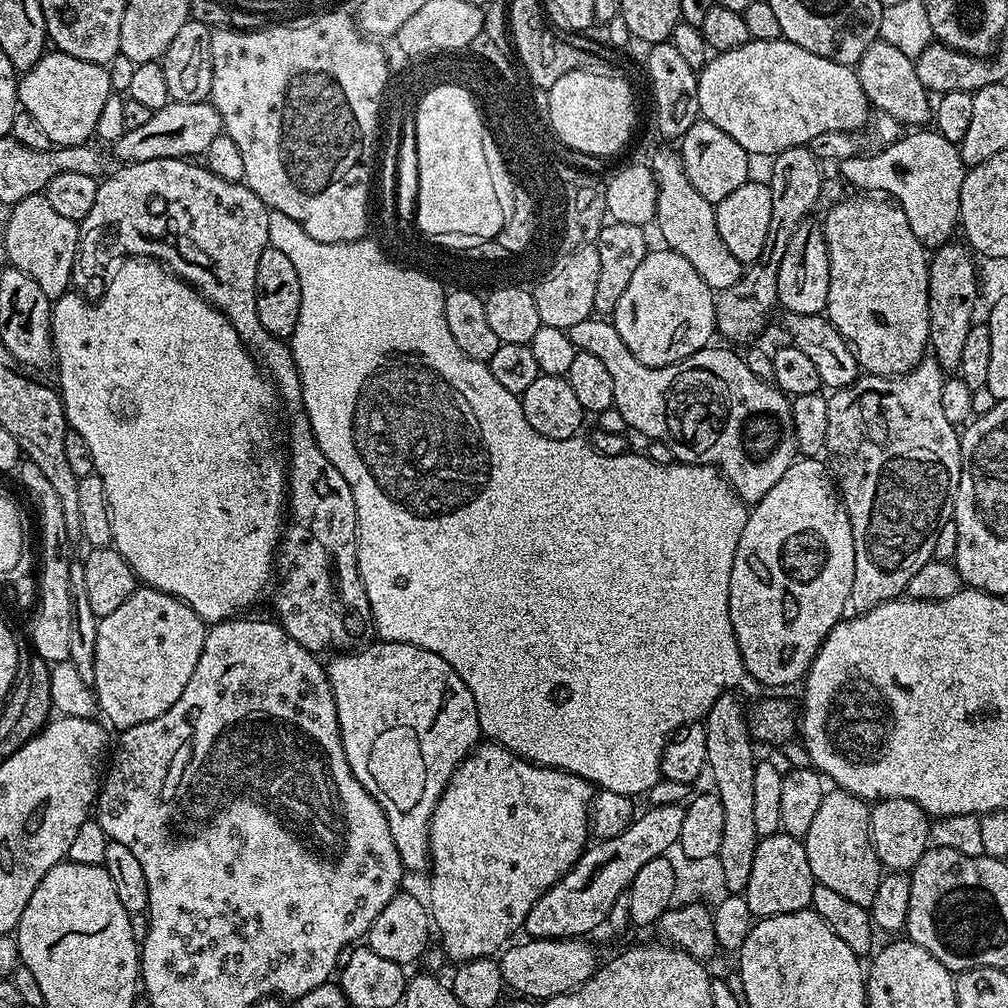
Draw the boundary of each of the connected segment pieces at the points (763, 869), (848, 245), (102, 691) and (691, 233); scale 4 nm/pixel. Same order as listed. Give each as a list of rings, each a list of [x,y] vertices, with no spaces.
[[[777,832],[761,839],[754,850],[754,866],[750,869],[750,882],[743,896],[753,917],[763,918],[805,911],[812,903],[812,871],[806,858],[803,839]]]
[[[852,196],[849,200],[838,201],[822,219],[830,258],[826,315],[838,334],[846,338],[856,354],[856,361],[867,375],[897,377],[917,368],[930,348],[930,256],[924,244],[914,238],[914,230],[910,230],[910,222],[906,222],[906,214],[899,204],[884,200],[875,200],[872,196]]]
[[[140,586],[137,587],[134,594],[130,594],[130,598],[126,598],[126,602],[122,602],[122,606],[118,606],[118,610],[114,610],[114,614],[99,617],[97,624],[100,625],[96,628],[96,645],[92,648],[93,660],[90,680],[95,687],[96,701],[100,704],[103,719],[113,729],[116,727],[116,730],[123,730],[130,726],[138,726],[142,722],[150,722],[154,718],[158,718],[158,714],[166,714],[166,710],[170,710],[170,706],[174,706],[174,702],[178,702],[178,698],[182,698],[182,690],[186,690],[186,682],[190,682],[190,674],[194,674],[194,666],[198,666],[198,658],[202,658],[202,646],[204,645],[206,631],[205,620],[189,604],[183,604],[178,598],[174,598],[165,592],[159,592],[157,588]]]
[[[664,146],[653,154],[650,159],[652,177],[658,190],[658,202],[656,203],[655,227],[660,227],[660,236],[671,251],[679,253],[690,262],[699,277],[706,282],[712,291],[734,286],[744,275],[746,268],[741,264],[730,250],[726,250],[726,242],[722,242],[722,234],[718,234],[718,222],[716,221],[716,209],[686,178],[684,163],[679,151],[672,146]]]

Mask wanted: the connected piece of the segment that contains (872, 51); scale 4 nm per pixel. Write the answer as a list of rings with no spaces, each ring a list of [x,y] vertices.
[[[877,38],[875,42],[862,54],[858,65],[862,90],[866,94],[869,105],[876,112],[890,114],[901,126],[907,126],[912,130],[920,130],[924,124],[933,119],[934,100],[927,88],[922,86],[922,81],[918,79],[916,61],[889,42]]]

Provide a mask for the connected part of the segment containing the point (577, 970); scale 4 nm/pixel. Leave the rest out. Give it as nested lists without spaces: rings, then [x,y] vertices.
[[[584,938],[571,940],[521,939],[521,944],[509,943],[499,953],[498,963],[505,985],[512,988],[517,997],[533,1002],[543,1002],[552,996],[573,992],[592,979],[598,967],[596,952]]]

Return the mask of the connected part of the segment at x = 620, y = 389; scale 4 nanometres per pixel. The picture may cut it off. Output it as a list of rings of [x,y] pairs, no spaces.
[[[589,318],[576,325],[570,326],[566,330],[568,341],[577,352],[589,352],[594,354],[594,358],[599,358],[606,366],[606,371],[610,373],[610,379],[614,382],[614,406],[618,410],[618,414],[622,414],[622,418],[626,418],[629,429],[634,433],[641,432],[642,435],[648,436],[649,441],[657,440],[658,442],[666,442],[666,446],[670,446],[673,457],[682,464],[710,464],[713,468],[719,470],[724,479],[727,480],[729,488],[733,492],[739,494],[740,499],[745,504],[751,506],[760,501],[770,490],[770,486],[774,486],[774,482],[778,482],[778,478],[782,478],[782,474],[786,474],[786,470],[798,459],[798,449],[796,446],[796,435],[794,434],[794,418],[792,417],[792,400],[785,396],[775,384],[769,382],[763,376],[756,376],[750,370],[747,359],[736,352],[731,352],[728,348],[716,348],[717,346],[709,346],[698,350],[694,354],[690,354],[690,358],[680,360],[676,364],[667,364],[661,368],[651,368],[642,362],[638,362],[638,358],[634,358],[634,354],[630,354],[630,350],[626,346],[626,342],[622,342],[622,334],[618,334],[618,330],[612,325],[611,319],[608,318]]]

